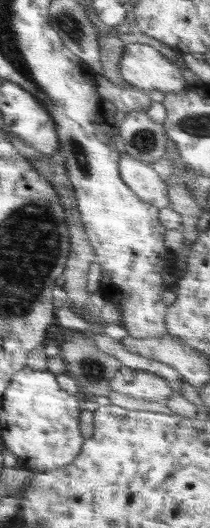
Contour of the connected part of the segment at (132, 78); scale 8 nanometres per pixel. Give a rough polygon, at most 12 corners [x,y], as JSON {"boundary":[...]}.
{"boundary":[[139,41],[125,45],[119,72],[146,92],[186,90],[182,71]]}

